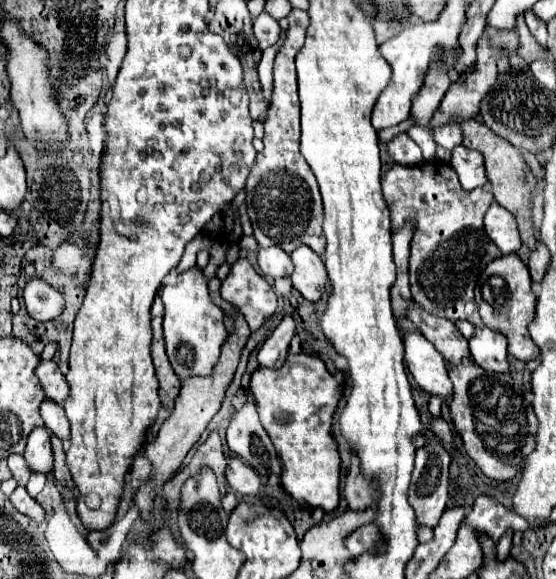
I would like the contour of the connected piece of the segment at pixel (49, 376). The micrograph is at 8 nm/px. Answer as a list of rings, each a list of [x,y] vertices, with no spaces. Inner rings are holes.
[[[40,359],[38,367],[36,367],[36,375],[38,375],[48,399],[52,399],[56,403],[62,403],[66,399],[66,395],[68,395],[66,379],[64,379],[62,371],[58,369],[58,365],[52,359],[50,361]]]

